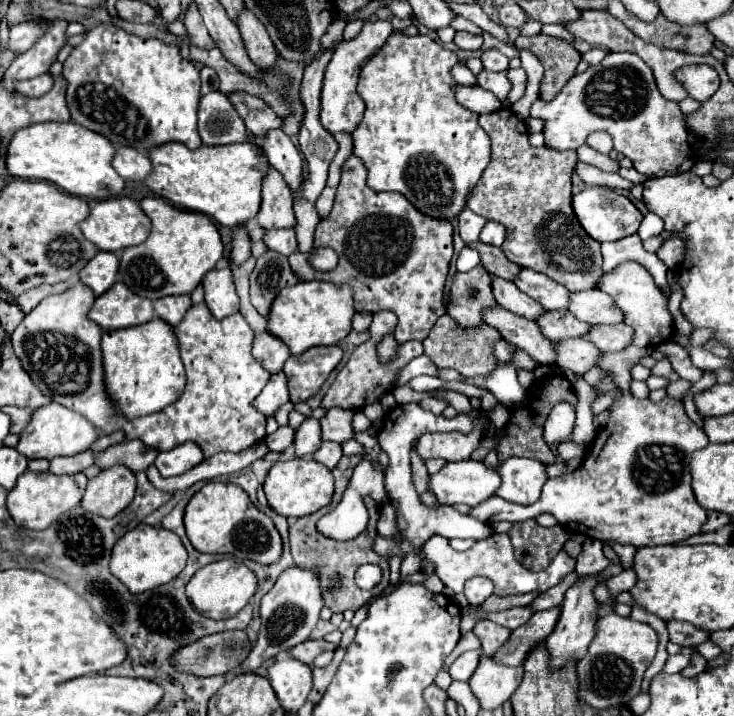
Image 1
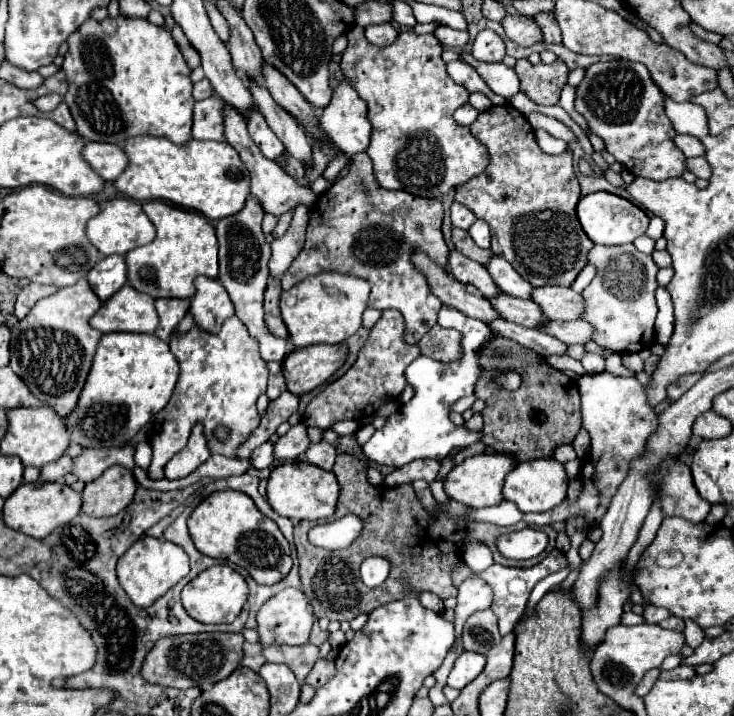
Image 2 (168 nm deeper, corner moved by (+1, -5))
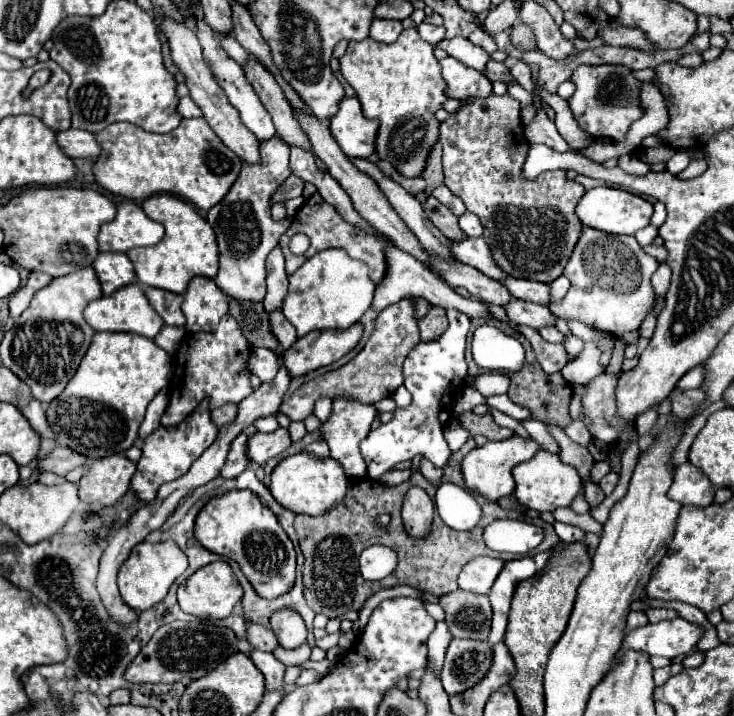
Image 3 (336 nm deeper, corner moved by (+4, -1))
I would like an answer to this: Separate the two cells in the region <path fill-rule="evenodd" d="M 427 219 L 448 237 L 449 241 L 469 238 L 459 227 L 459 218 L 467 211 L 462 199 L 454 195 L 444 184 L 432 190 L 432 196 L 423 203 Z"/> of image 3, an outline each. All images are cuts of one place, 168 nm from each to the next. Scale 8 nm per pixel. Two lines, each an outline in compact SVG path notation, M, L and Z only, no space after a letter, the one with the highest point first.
M444 184L437 189L432 190L432 196L445 205L448 210L452 211L452 214L456 215L458 218L461 217L467 211L462 199L459 199L458 196L454 195L448 187Z
M433 196L426 199L426 202L423 203L423 209L425 214L428 215L429 222L432 222L433 226L437 227L444 236L448 237L449 241L469 238L469 235L461 231L459 218Z

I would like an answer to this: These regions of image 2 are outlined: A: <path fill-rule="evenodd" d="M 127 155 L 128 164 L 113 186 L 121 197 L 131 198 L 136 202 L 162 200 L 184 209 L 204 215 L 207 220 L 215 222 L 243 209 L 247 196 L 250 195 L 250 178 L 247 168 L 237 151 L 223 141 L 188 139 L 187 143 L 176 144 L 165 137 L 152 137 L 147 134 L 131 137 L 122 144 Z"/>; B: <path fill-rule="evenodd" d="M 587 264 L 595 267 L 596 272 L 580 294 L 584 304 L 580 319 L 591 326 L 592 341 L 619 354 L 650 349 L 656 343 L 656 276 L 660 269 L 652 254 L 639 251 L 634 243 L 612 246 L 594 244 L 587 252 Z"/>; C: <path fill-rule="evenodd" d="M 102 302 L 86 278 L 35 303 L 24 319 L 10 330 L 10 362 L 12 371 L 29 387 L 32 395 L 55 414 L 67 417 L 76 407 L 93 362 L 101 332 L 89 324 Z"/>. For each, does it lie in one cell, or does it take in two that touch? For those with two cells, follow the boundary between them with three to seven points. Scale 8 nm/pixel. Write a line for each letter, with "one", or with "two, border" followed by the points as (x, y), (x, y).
A: one
B: one
C: one

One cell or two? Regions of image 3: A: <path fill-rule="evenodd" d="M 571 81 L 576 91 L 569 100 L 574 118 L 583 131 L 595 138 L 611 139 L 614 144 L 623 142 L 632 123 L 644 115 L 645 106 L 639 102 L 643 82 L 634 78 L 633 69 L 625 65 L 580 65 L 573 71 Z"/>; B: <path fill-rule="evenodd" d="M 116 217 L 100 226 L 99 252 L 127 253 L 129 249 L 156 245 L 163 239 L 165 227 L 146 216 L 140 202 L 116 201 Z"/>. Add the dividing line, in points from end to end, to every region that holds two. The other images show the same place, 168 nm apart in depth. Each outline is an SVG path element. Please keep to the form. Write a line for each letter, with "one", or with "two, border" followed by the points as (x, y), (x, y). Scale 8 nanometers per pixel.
A: one
B: one

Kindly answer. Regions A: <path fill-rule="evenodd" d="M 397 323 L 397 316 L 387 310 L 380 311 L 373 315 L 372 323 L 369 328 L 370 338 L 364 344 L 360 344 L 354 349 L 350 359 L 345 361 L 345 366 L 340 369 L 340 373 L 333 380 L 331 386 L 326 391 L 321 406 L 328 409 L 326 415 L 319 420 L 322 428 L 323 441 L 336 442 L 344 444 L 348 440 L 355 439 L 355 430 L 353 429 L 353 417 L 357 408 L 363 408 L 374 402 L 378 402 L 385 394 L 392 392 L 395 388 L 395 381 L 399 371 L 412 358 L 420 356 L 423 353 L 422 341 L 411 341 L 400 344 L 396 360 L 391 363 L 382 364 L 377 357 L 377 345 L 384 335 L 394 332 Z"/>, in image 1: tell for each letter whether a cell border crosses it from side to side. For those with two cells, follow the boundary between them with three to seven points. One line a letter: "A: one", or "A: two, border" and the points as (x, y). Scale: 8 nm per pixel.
A: two, border (356, 408), (342, 408), (335, 405), (328, 409)

